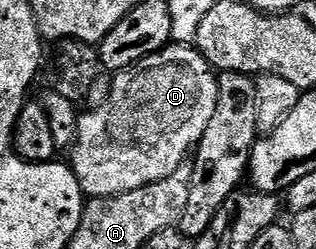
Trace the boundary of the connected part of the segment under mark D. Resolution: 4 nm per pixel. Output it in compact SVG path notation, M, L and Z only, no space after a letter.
M172 43L162 48L160 52L154 52L152 56L146 56L133 68L126 72L120 72L112 79L109 102L105 106L84 111L79 117L79 129L73 147L70 149L69 167L74 170L75 177L84 197L98 198L100 196L120 196L129 190L137 190L141 186L149 186L153 182L161 182L161 178L169 178L169 174L176 172L180 166L192 155L193 149L198 144L201 134L205 134L205 126L209 126L209 118L213 118L213 110L217 110L217 76L206 58L199 52L199 49L186 44Z

